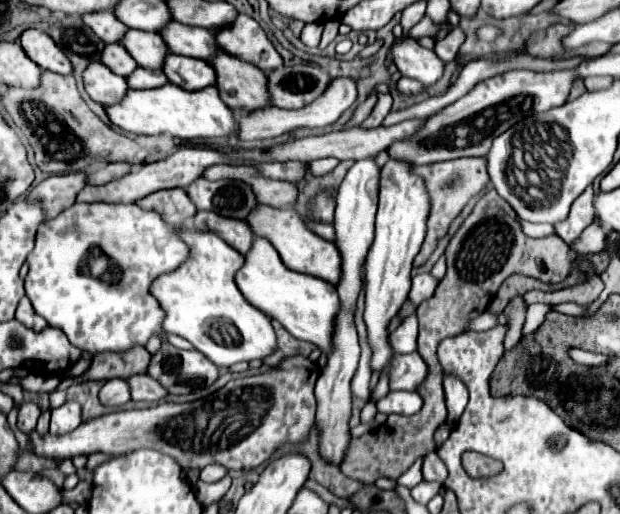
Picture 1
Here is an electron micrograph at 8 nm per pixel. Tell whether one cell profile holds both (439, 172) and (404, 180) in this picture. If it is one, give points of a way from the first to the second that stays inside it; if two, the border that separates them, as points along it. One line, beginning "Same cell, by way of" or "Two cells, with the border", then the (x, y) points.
Two cells, with the border (412, 167), (412, 173), (415, 173), (424, 180), (430, 200), (429, 215), (426, 221), (426, 236), (420, 252), (414, 259)

